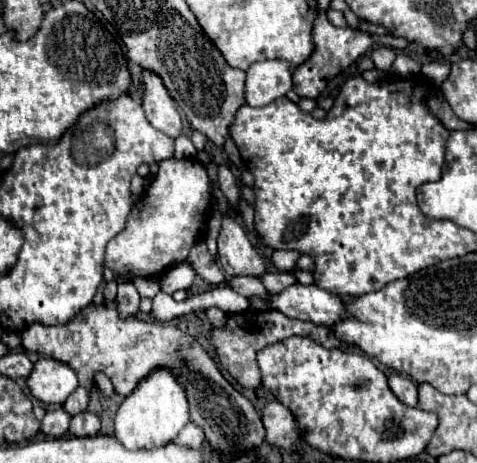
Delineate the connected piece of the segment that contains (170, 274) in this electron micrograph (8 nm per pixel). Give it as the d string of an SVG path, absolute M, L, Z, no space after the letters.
M182 260L180 264L172 266L160 280L160 288L166 294L174 294L180 288L190 288L196 278L196 272L188 260Z

